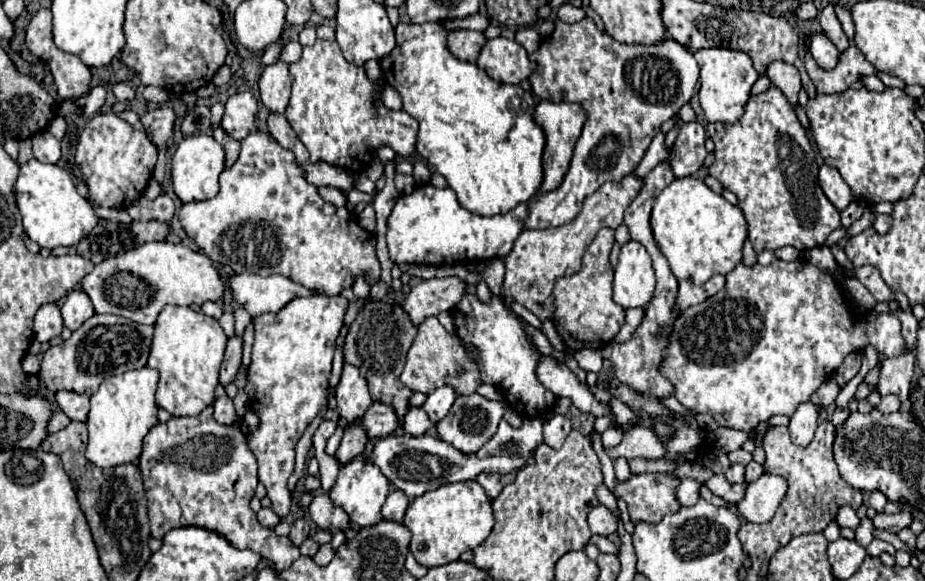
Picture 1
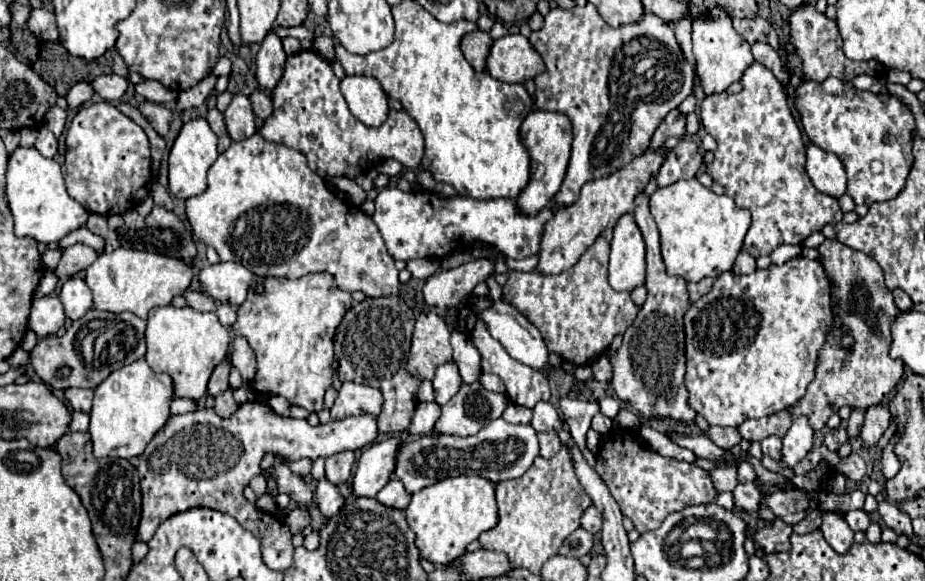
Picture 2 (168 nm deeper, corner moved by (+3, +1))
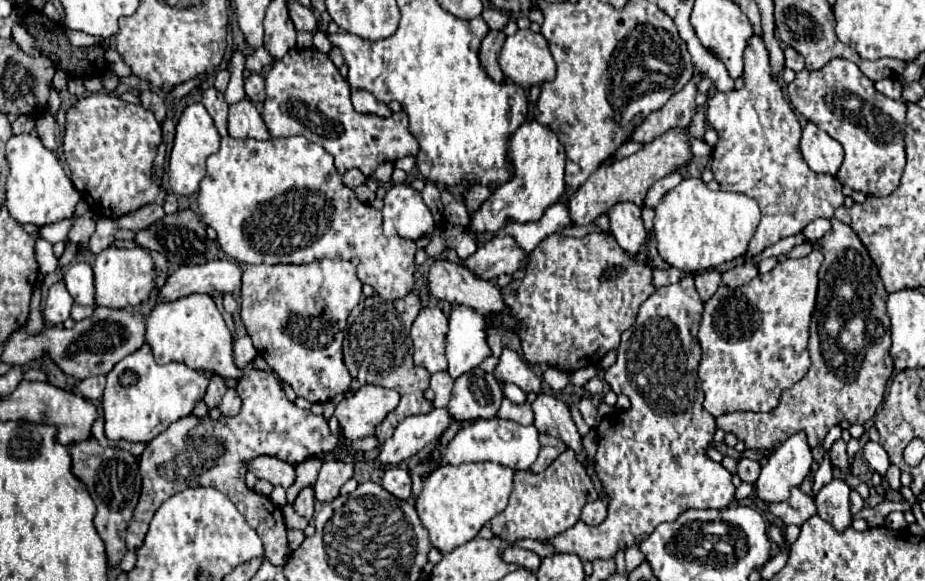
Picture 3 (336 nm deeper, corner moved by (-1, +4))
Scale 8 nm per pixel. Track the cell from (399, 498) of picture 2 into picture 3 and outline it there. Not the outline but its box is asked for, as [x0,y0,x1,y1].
[382,467,412,499]

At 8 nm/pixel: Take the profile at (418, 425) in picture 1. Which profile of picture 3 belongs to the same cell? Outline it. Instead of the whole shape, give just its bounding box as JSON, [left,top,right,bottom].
[430,371,454,407]

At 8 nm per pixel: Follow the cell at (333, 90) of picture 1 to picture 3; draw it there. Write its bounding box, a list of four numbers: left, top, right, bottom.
[262,49,418,177]

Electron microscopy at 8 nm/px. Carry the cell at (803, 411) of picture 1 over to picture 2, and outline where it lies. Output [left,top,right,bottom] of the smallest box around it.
[782,416,814,466]

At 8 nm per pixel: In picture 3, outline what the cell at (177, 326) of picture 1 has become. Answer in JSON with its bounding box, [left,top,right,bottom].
[146,293,242,379]

